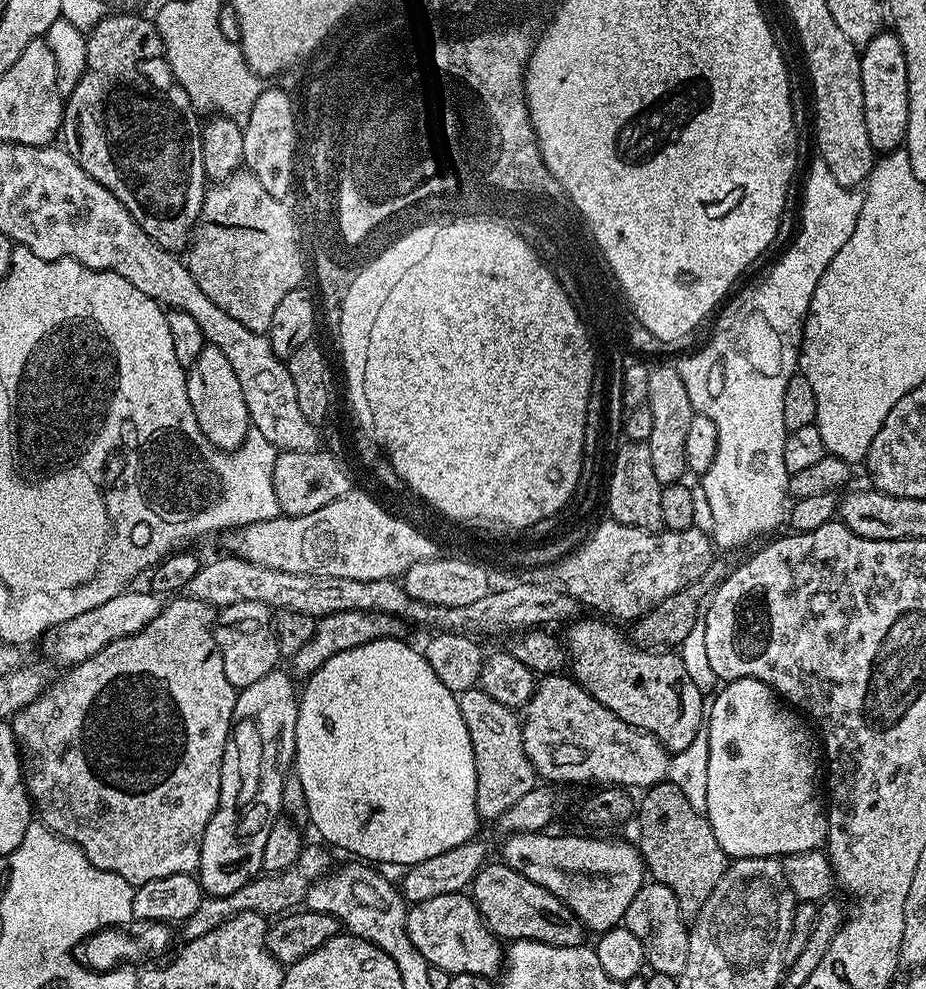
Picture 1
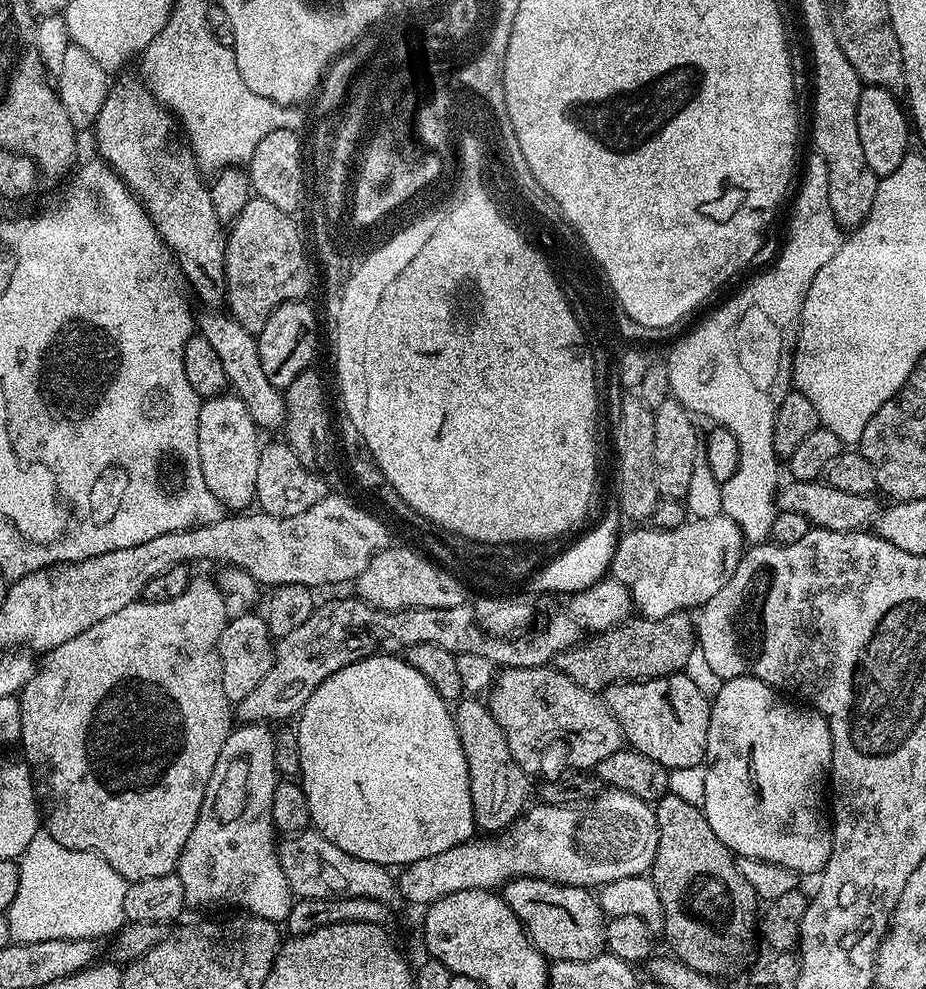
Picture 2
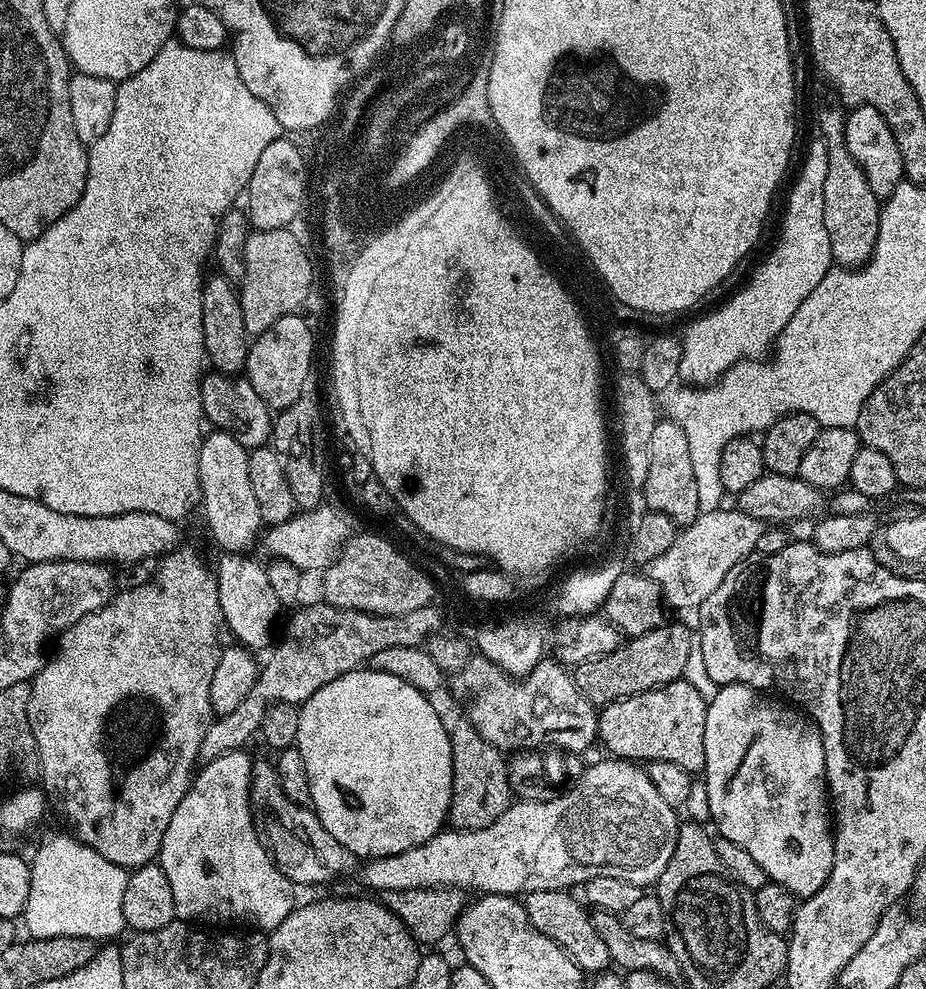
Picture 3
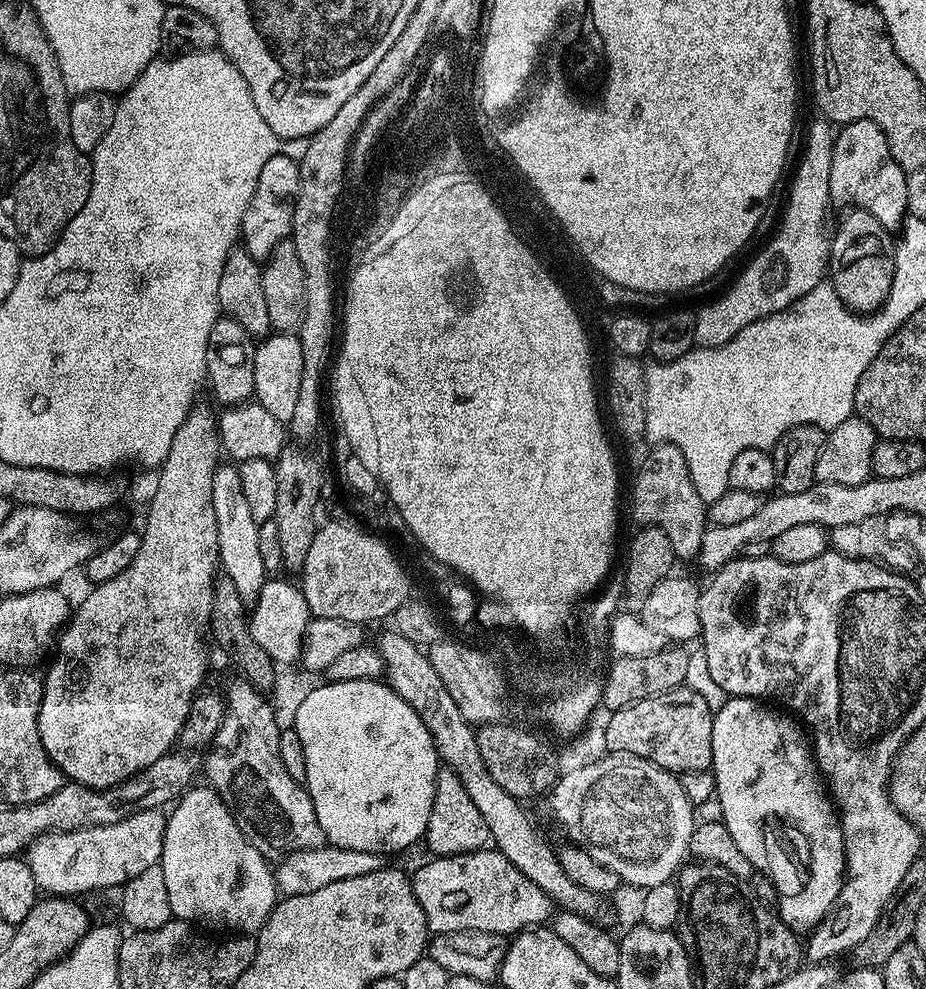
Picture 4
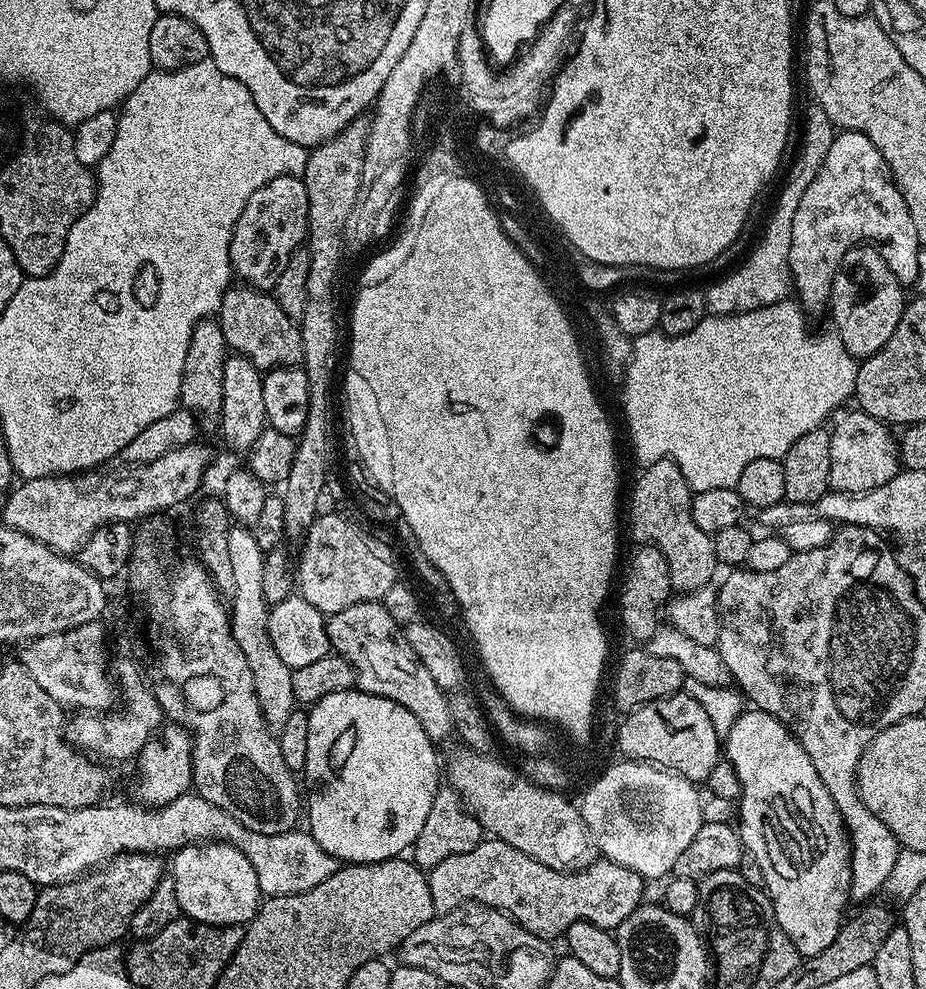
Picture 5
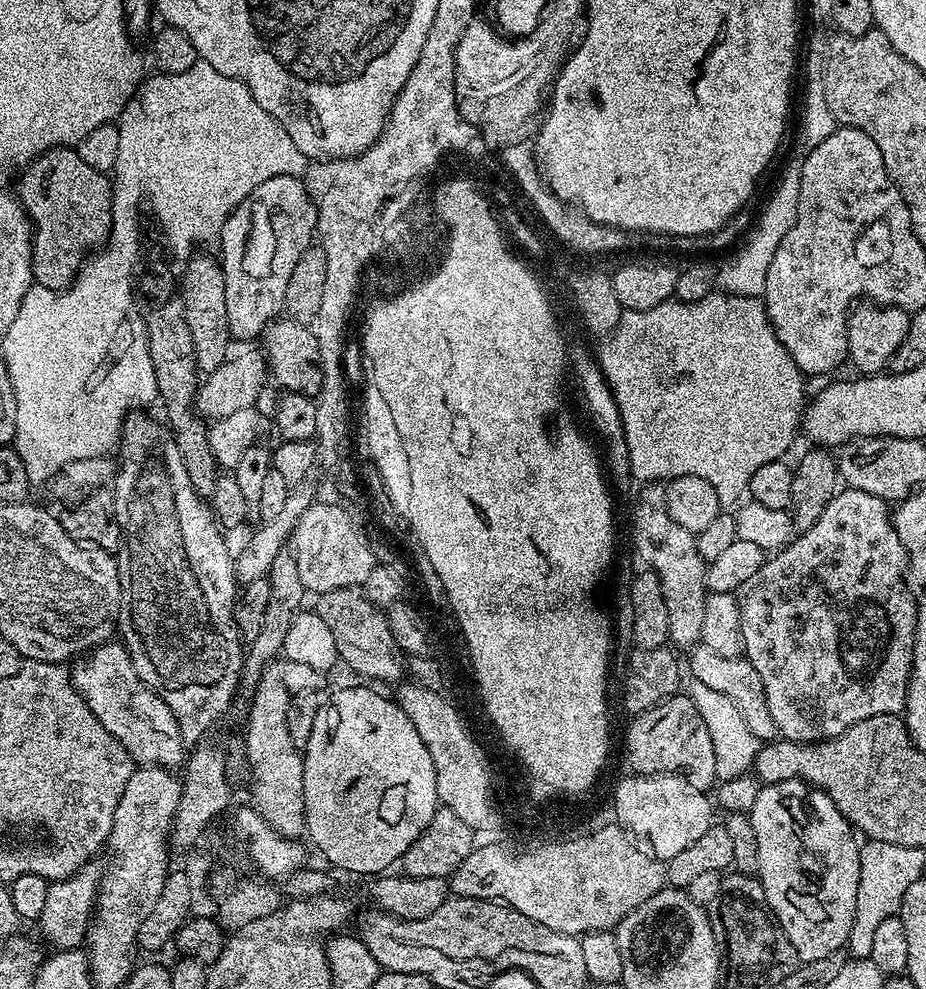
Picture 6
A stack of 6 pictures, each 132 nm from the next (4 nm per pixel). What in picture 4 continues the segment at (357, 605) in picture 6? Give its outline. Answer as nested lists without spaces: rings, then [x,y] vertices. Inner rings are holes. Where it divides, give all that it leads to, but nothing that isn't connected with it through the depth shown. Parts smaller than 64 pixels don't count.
[[[395,630],[381,634],[378,649],[384,659],[384,676],[388,687],[393,688],[420,715],[426,730],[430,730],[430,738],[436,744],[437,757],[456,771],[460,781],[466,786],[466,792],[473,799],[474,806],[478,806],[478,812],[482,814],[482,818],[486,818],[488,835],[495,851],[510,858],[510,862],[514,862],[514,866],[518,866],[518,870],[522,870],[522,874],[526,874],[526,878],[530,878],[530,882],[534,882],[534,886],[538,886],[538,890],[551,898],[559,909],[573,912],[598,926],[611,929],[616,920],[616,912],[611,904],[613,901],[594,894],[594,890],[586,890],[583,886],[578,886],[578,882],[571,880],[566,875],[566,870],[562,870],[557,851],[554,848],[552,850],[536,833],[531,818],[524,813],[525,805],[494,782],[483,765],[473,725],[462,718],[454,698],[450,698],[442,678],[438,678],[434,666],[430,666],[427,655]]]

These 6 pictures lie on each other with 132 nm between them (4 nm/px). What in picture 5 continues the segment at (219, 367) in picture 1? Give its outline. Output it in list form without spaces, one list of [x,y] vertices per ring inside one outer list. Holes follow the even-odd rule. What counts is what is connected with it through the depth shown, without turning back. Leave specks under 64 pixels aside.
[[[234,526],[230,530],[230,559],[234,573],[234,594],[230,597],[230,619],[234,642],[242,646],[242,654],[246,654],[246,662],[250,665],[250,674],[254,674],[254,694],[258,694],[258,706],[264,715],[264,721],[273,730],[279,730],[290,718],[292,712],[297,711],[298,705],[294,698],[294,686],[292,685],[292,669],[278,658],[278,650],[274,650],[274,642],[270,642],[270,630],[268,629],[268,610],[270,605],[266,602],[266,594],[262,594],[262,566],[266,553],[258,546],[254,534],[250,528]]]

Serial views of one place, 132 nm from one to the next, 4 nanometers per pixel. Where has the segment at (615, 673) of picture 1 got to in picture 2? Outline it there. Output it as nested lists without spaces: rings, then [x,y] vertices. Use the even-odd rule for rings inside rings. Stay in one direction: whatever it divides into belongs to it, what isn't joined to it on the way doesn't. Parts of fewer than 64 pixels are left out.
[[[683,672],[653,680],[636,680],[633,684],[612,684],[604,689],[602,699],[618,722],[621,737],[626,741],[627,747],[646,754],[646,758],[654,758],[654,762],[669,770],[698,767],[705,763],[712,705],[709,697],[704,696],[702,690],[698,690],[698,686],[694,686],[694,682],[690,682],[690,678]]]

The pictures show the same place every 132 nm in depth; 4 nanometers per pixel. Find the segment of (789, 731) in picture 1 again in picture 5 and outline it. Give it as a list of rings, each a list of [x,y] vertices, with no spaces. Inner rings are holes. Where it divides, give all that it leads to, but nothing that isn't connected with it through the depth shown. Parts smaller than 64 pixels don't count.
[[[746,710],[742,713],[728,732],[722,748],[740,779],[740,841],[747,855],[755,858],[762,870],[764,888],[772,899],[778,926],[782,926],[786,938],[794,942],[801,957],[822,954],[822,950],[836,940],[852,891],[852,846],[848,843],[844,820],[834,806],[834,798],[830,798],[830,790],[822,786],[814,762],[810,762],[810,754],[802,750],[787,726],[768,712]]]

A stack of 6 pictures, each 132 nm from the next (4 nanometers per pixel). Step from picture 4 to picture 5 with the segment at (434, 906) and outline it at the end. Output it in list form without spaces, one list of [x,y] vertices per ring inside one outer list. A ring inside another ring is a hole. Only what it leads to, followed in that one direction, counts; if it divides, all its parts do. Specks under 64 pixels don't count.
[[[495,838],[481,839],[480,844],[474,846],[474,850],[466,854],[454,854],[454,858],[438,862],[438,866],[430,869],[427,877],[430,898],[434,898],[437,913],[453,912],[455,908],[465,907],[466,902],[485,904],[487,908],[497,908],[499,912],[505,912],[511,920],[517,920],[527,932],[549,942],[555,941],[555,936],[556,939],[563,937],[564,931],[571,924],[583,920],[609,930],[619,928],[622,921],[630,918],[630,914],[634,914],[634,910],[640,907],[645,899],[646,887],[643,876],[612,860],[597,859],[595,864],[582,869],[581,872],[559,872],[550,870],[550,866],[542,866],[542,862],[522,854],[522,850],[514,850],[514,846]]]

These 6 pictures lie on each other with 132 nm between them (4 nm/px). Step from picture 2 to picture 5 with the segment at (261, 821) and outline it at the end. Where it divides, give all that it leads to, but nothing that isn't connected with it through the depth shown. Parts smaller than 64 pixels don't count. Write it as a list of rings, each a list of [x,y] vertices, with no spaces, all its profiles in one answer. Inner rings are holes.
[[[219,842],[187,843],[175,849],[172,858],[170,878],[178,894],[178,906],[187,919],[218,926],[244,926],[254,919],[262,903],[262,893],[258,874],[254,874],[254,866],[250,866],[250,858],[242,850]]]

